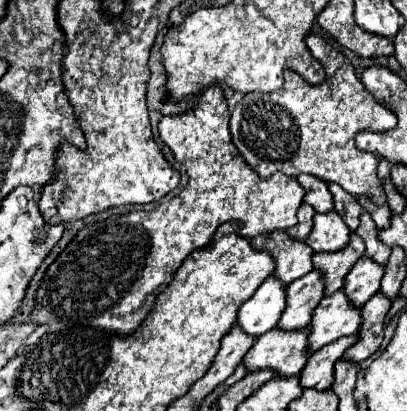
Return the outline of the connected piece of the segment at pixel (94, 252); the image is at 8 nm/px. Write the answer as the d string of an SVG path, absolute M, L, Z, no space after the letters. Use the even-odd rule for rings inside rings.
M210 86L192 110L184 114L164 116L158 122L160 138L172 148L178 162L186 166L186 192L180 192L168 204L160 204L158 208L154 208L154 212L136 210L82 228L78 236L62 250L56 262L48 268L42 280L36 296L36 308L32 312L32 320L36 324L46 324L54 332L72 328L74 324L86 324L118 334L132 334L150 314L156 296L170 284L174 272L184 262L184 258L194 250L208 246L220 224L242 222L242 236L254 238L272 230L292 228L298 222L296 212L302 204L304 188L300 188L296 178L290 178L286 174L276 172L272 178L266 180L260 178L254 168L248 168L248 164L244 164L240 152L236 152L236 146L230 140L228 122L230 110L220 86Z

